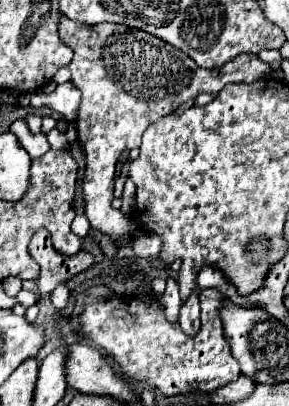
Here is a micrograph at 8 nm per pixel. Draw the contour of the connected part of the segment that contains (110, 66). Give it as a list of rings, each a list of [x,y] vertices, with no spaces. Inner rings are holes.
[[[68,16],[60,18],[58,24],[58,34],[60,40],[74,50],[74,58],[66,66],[72,72],[72,84],[82,92],[80,100],[80,110],[76,118],[76,132],[78,132],[78,142],[86,152],[86,174],[84,174],[84,200],[86,200],[86,218],[90,220],[90,226],[104,232],[110,238],[130,234],[130,218],[124,216],[122,212],[116,212],[112,208],[112,190],[114,190],[114,170],[118,156],[128,150],[128,146],[138,148],[144,130],[154,124],[158,118],[172,114],[180,104],[196,98],[196,94],[218,94],[226,84],[232,82],[256,82],[264,76],[272,74],[270,64],[262,62],[256,54],[240,54],[228,66],[206,70],[200,68],[190,56],[186,56],[182,50],[174,48],[172,44],[144,32],[136,30],[124,24],[96,24],[96,26],[86,26],[80,22],[70,20]]]

